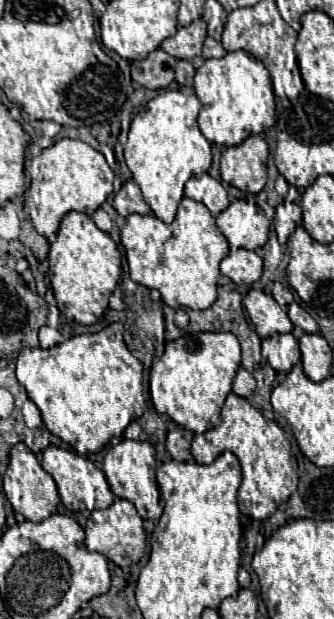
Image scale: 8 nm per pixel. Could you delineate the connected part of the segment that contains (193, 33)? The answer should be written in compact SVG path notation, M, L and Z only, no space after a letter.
M197 19L187 27L179 27L173 37L169 37L161 43L161 49L165 53L173 55L175 59L201 57L201 47L207 37L205 29L207 29L207 23L203 19Z

